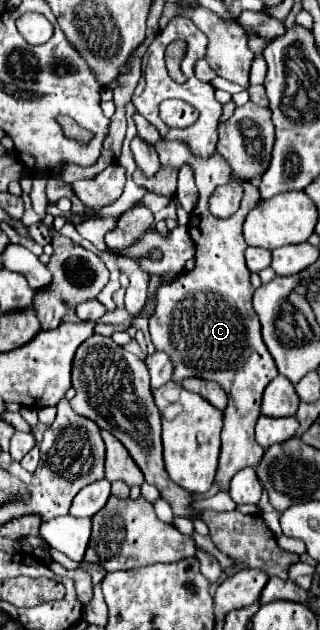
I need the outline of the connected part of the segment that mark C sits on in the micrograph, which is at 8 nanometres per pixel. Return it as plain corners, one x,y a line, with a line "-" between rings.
163,138
155,144
155,150
163,166
183,166
191,162
199,188
199,202
189,220
189,234
195,242
195,268
191,272
177,274
173,282
157,290
157,314
149,318
151,342
155,350
169,354
173,360
173,382
181,384
185,378
205,378
225,388
228,405
224,411
221,456
215,484
227,492
231,476
247,466
257,466
265,452
265,448
257,444
253,428
261,416
259,404
263,390
279,374
263,344
259,316
251,306
255,288
249,282
249,268
243,258
247,244
243,240
241,226
247,212
261,200
261,194
251,182
241,184
245,190
241,208
231,218
219,220
209,212
207,200
217,186
233,180
229,162
217,154
207,160
191,158
191,152
183,142

